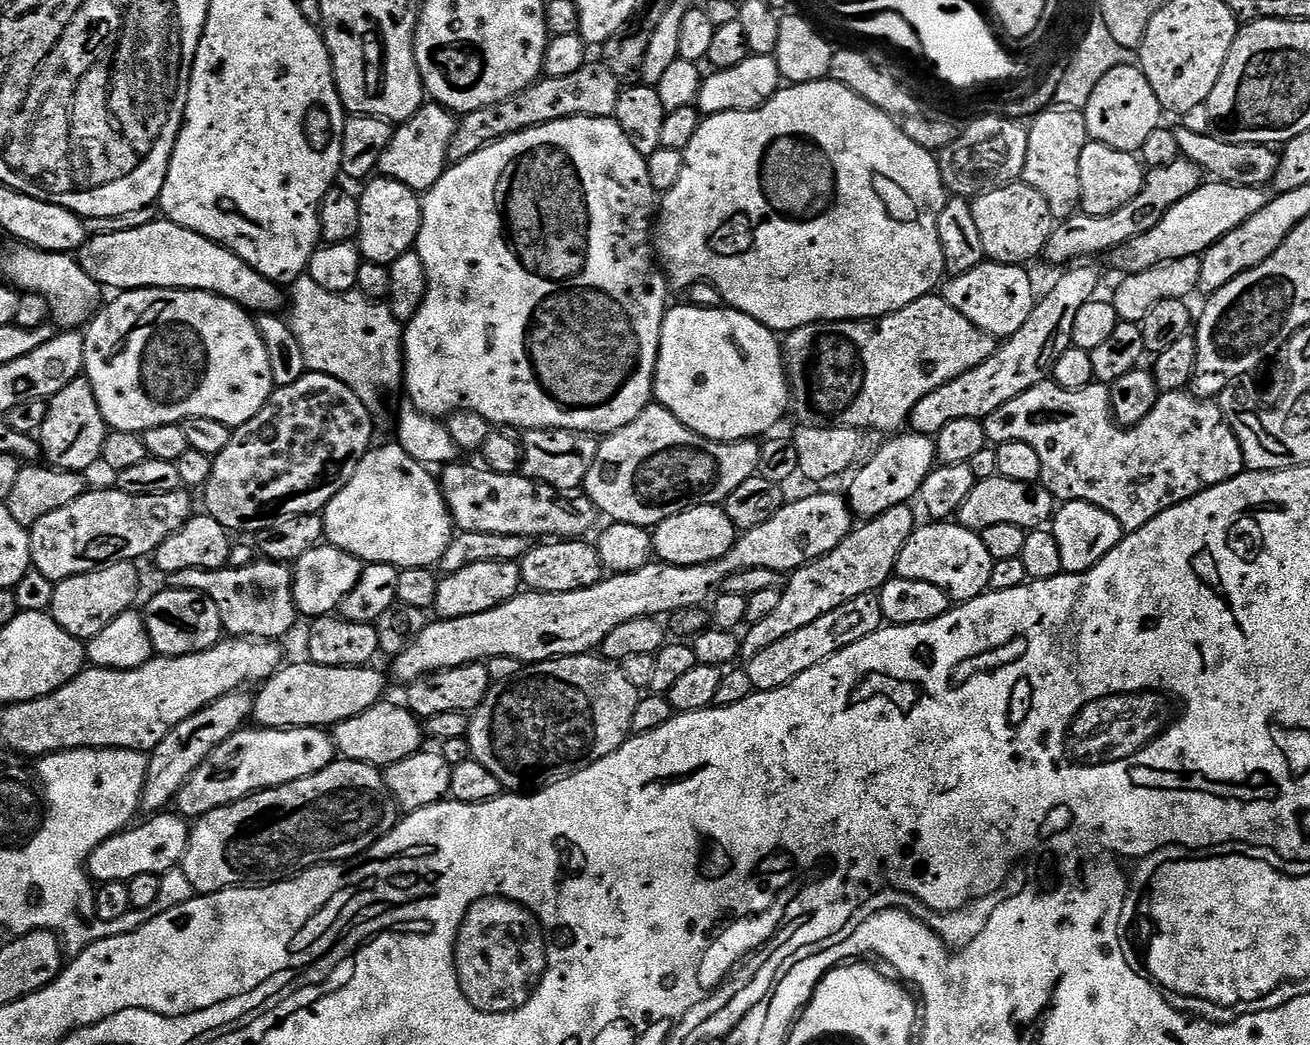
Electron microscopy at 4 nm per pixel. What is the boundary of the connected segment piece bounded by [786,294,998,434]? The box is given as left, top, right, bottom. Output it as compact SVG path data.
M940 294L923 296L902 310L892 312L888 316L881 316L875 326L873 321L870 320L825 322L823 324L808 324L804 328L795 328L794 331L787 333L786 336L787 355L789 357L797 356L797 358L800 359L801 366L804 367L804 380L808 383L808 396L812 399L812 408L814 411L820 416L825 416L825 418L828 419L825 421L842 428L854 428L857 430L873 428L876 432L888 432L884 434L892 434L897 430L903 429L900 427L902 427L907 420L909 423L910 417L915 413L918 402L922 398L926 398L928 394L936 392L939 388L946 386L952 380L957 380L959 376L965 376L967 372L974 370L982 362L986 362L996 353L997 347L997 341L993 339L993 337L987 336L982 330L978 330L978 326L974 326L974 322L970 322L970 318L962 318L962 314L958 314L958 310L954 310L954 306L950 306L946 303L943 295Z

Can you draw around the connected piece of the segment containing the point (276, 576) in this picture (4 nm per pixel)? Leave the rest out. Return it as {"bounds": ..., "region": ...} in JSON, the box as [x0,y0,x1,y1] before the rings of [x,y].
{"bounds":[170,558,298,642],"region":[[[260,558],[257,561],[257,564],[244,564],[241,568],[229,566],[218,570],[174,572],[171,573],[170,584],[174,588],[185,588],[209,596],[218,606],[224,632],[229,637],[276,642],[287,637],[298,621],[292,589],[292,568],[275,560]]]}

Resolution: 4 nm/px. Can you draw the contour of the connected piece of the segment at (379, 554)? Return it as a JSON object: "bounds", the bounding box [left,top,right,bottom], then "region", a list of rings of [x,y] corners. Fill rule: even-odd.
{"bounds":[322,446,454,570],"region":[[[399,446],[378,448],[369,451],[356,467],[352,481],[324,508],[322,515],[327,543],[363,560],[365,564],[389,564],[401,570],[439,565],[442,554],[446,554],[446,546],[450,546],[452,541],[454,525],[444,496],[440,493],[437,477],[431,476],[425,465]]]}

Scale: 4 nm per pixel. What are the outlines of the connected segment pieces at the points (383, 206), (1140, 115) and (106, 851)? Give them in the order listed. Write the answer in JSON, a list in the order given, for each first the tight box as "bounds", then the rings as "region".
[{"bounds":[358,178,421,266],"region":[[[372,178],[363,185],[364,193],[359,193],[360,234],[358,247],[361,257],[370,264],[391,266],[402,254],[413,251],[420,233],[421,197],[411,192],[397,180]]]},{"bounds":[1082,63,1162,154],"region":[[[1135,63],[1110,70],[1110,74],[1106,74],[1106,78],[1094,86],[1094,94],[1090,94],[1090,102],[1086,102],[1082,111],[1089,137],[1095,143],[1133,154],[1139,153],[1146,138],[1150,138],[1150,134],[1154,134],[1154,130],[1162,124],[1162,109],[1158,98],[1154,90],[1150,90],[1146,74]]]},{"bounds":[86,814,190,885],"region":[[[179,814],[168,815],[153,815],[145,824],[137,823],[99,844],[90,854],[86,865],[89,877],[97,885],[101,885],[110,882],[127,882],[138,878],[138,874],[154,874],[163,877],[164,873],[169,872],[171,868],[181,867],[184,856],[188,852],[190,824]]]}]

